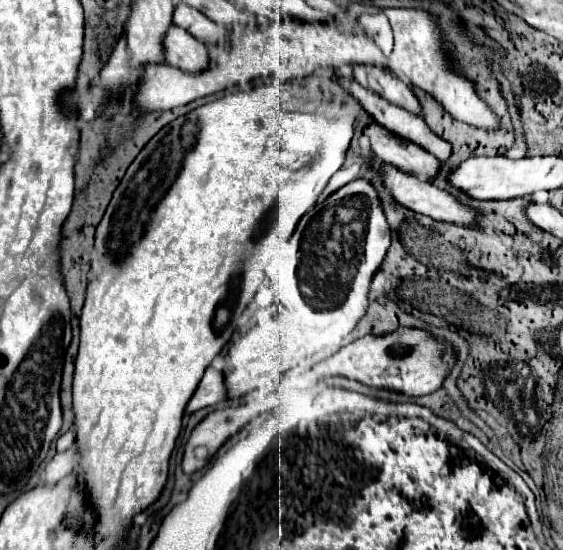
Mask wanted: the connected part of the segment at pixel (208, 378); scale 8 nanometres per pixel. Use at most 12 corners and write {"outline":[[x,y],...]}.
{"outline":[[207,367],[187,411],[217,405],[227,397],[223,373]]}

